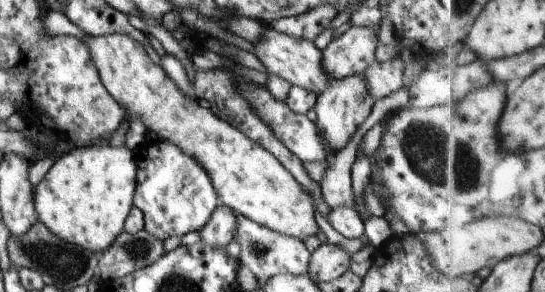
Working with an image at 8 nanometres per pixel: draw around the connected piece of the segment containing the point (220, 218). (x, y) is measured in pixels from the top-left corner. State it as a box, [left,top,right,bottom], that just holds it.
[201,204,238,248]

